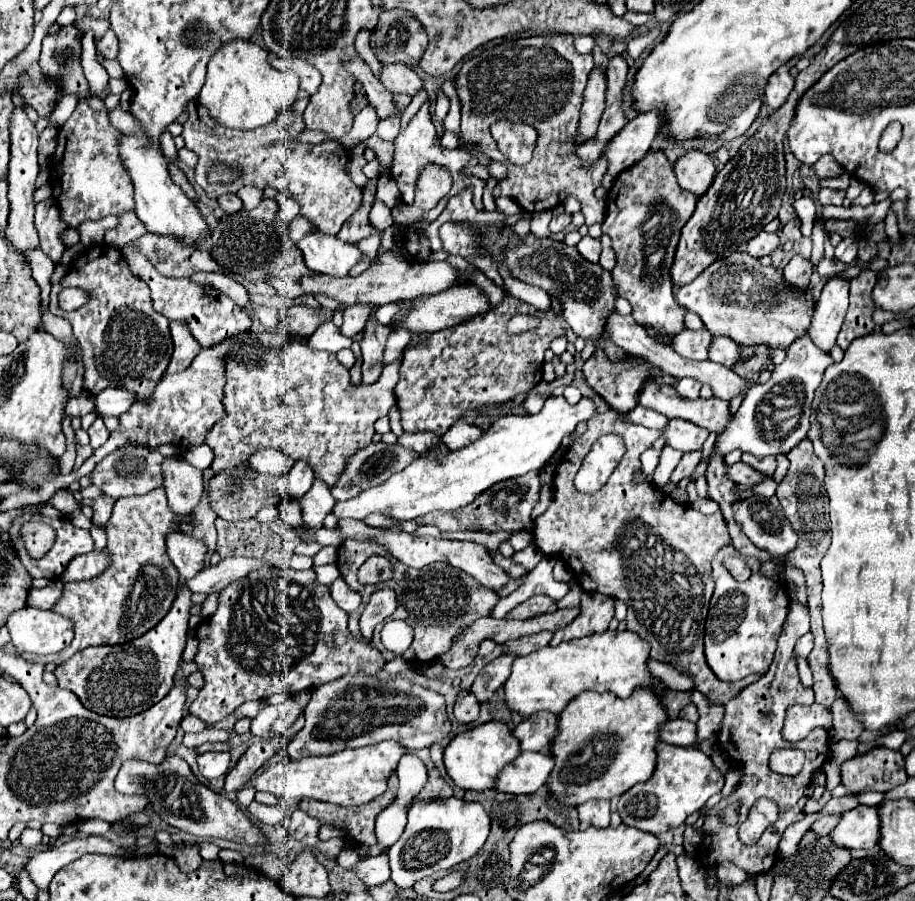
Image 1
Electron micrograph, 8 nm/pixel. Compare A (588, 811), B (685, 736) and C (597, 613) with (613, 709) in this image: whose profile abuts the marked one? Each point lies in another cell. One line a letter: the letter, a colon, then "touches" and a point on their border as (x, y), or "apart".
A: touches (593, 798)
B: touches (658, 727)
C: apart

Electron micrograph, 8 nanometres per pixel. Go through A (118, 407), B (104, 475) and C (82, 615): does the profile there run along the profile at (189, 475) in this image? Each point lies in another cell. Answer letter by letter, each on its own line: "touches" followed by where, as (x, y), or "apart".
A: apart
B: touches (161, 472)
C: touches (170, 507)

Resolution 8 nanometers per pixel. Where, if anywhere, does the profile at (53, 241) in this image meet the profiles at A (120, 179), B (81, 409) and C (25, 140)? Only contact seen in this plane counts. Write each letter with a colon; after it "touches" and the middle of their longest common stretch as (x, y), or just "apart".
A: touches (55, 202)
B: apart
C: touches (34, 226)

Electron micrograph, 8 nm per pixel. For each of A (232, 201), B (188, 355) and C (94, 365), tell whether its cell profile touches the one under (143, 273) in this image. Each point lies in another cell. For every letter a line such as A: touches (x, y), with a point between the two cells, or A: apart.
A: apart
B: touches (189, 331)
C: touches (146, 284)

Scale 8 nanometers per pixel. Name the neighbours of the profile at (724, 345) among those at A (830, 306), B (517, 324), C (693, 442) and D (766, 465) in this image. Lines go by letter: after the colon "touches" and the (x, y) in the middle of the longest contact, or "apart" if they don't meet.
A: apart
B: apart
C: apart
D: apart

